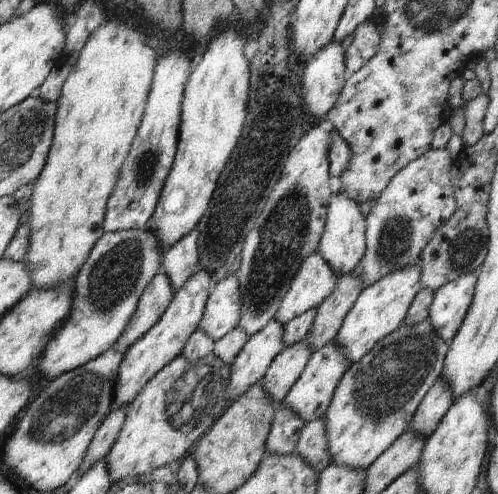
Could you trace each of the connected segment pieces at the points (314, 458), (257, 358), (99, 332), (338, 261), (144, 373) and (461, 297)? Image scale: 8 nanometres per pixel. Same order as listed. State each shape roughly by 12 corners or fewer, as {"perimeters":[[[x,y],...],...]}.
{"perimeters":[[[323,418],[304,425],[296,454],[318,474],[331,463]],[[275,319],[247,340],[234,362],[229,404],[262,380],[284,348]],[[146,228],[104,233],[74,278],[44,378],[120,338],[162,270]],[[340,192],[330,198],[317,252],[338,276],[366,252],[365,218]],[[194,273],[123,355],[114,408],[181,354],[212,284]],[[477,272],[434,292],[428,319],[451,341],[472,304]]]}

